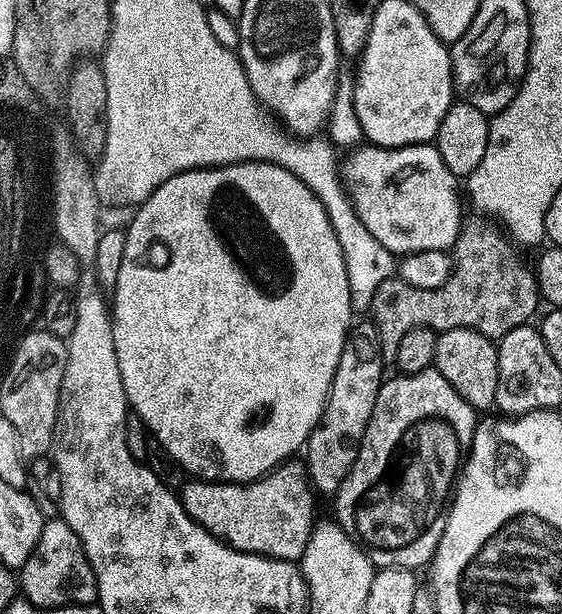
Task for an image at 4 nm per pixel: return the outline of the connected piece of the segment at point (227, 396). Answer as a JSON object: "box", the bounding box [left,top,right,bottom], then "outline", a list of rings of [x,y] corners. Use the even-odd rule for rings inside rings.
{"box":[110,163,354,483],"outline":[[[231,163],[228,167],[209,167],[194,171],[183,171],[170,181],[158,185],[149,199],[144,200],[135,208],[136,216],[132,224],[126,227],[126,253],[122,253],[122,269],[118,269],[118,281],[114,288],[116,296],[110,299],[110,314],[112,316],[112,332],[114,333],[114,349],[118,353],[118,373],[122,373],[122,385],[126,389],[129,408],[139,417],[151,438],[160,442],[163,449],[174,461],[184,466],[189,476],[200,481],[215,481],[218,483],[251,483],[254,479],[260,479],[269,471],[276,470],[281,463],[291,460],[296,450],[307,444],[310,433],[318,425],[318,421],[324,412],[324,406],[330,393],[330,385],[334,381],[334,373],[338,369],[338,361],[342,357],[344,342],[350,334],[350,328],[354,323],[354,312],[350,305],[350,281],[346,281],[346,261],[342,257],[342,245],[338,245],[338,237],[334,237],[334,229],[330,225],[330,217],[326,217],[326,209],[322,209],[322,201],[310,193],[310,189],[294,173],[282,169],[273,163]],[[268,410],[264,415],[264,423],[252,423],[259,411]]]}

